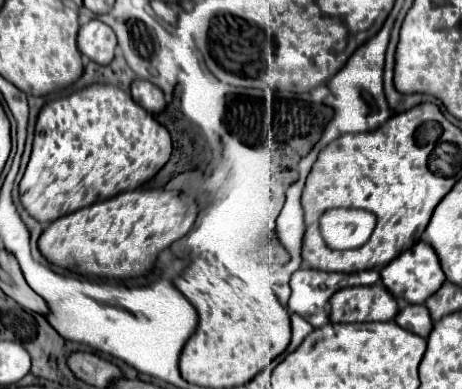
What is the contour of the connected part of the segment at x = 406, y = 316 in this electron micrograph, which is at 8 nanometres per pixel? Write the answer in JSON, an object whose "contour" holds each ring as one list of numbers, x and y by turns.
{"contour":[[405,305,397,313,395,321,401,327,405,327,407,331,413,331,413,333,417,333,423,339,429,337,431,329,433,329,433,321,431,321,431,315,429,315,425,305]]}

